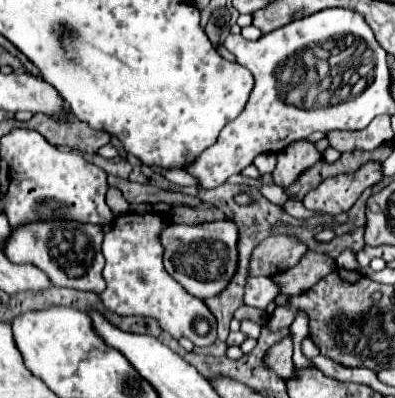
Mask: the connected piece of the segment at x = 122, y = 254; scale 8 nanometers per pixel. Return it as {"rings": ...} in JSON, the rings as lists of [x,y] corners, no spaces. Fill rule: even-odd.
{"rings":[[[125,212],[113,220],[111,230],[103,240],[103,256],[105,268],[103,278],[107,282],[105,292],[101,294],[101,302],[109,312],[119,316],[149,316],[159,322],[161,330],[169,332],[175,340],[189,338],[195,346],[211,346],[217,338],[217,320],[209,306],[189,294],[173,276],[163,268],[163,244],[161,232],[169,224],[169,218],[159,212],[137,214]],[[199,320],[209,322],[209,332],[199,334],[195,324]]]}

